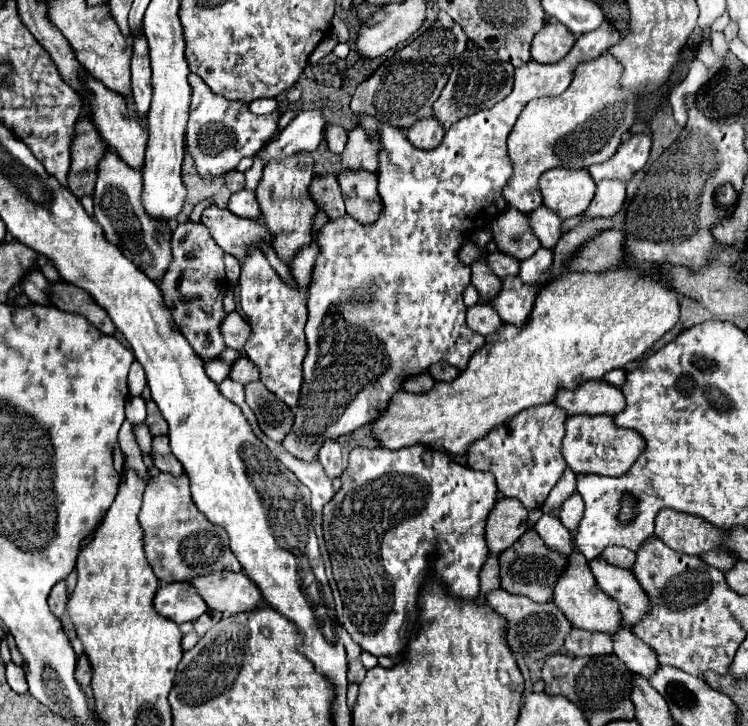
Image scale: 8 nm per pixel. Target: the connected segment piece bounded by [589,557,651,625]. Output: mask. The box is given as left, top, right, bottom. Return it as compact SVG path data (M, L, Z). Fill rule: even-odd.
M601 557L589 561L589 567L597 579L597 585L609 597L617 599L625 625L639 623L651 611L651 603L645 589L641 589L639 581L629 569L619 569L615 565L609 565Z

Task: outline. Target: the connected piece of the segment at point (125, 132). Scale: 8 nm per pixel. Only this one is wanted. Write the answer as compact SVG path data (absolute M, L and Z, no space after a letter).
M87 75L87 87L89 91L93 93L91 99L89 99L89 105L91 105L91 115L95 117L95 125L101 133L101 137L109 143L109 147L121 157L121 161L125 161L129 167L133 169L141 169L143 167L143 157L145 157L145 149L147 149L147 129L135 119L129 115L129 109L127 109L127 101L105 89L105 85L101 85L99 81L95 81L93 77Z

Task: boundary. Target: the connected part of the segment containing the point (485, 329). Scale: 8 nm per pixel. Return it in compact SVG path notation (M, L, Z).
M477 303L467 309L467 325L479 335L491 335L499 325L503 325L501 317L491 309L489 303Z

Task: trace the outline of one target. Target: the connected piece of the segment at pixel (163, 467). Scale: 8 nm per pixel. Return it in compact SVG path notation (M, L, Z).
M159 435L153 439L153 451L151 451L153 463L161 473L171 473L171 475L183 475L183 467L179 465L179 461L175 459L175 455L171 453L169 447L169 437L167 435Z

